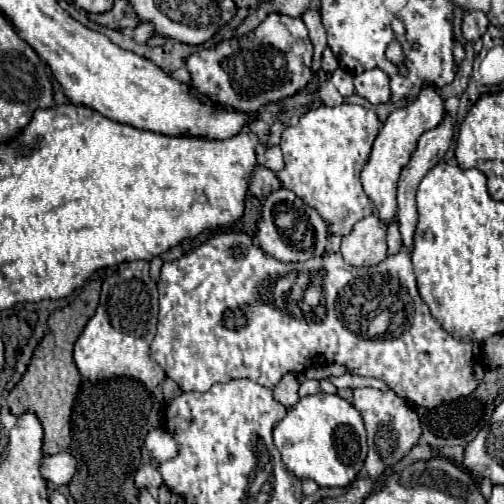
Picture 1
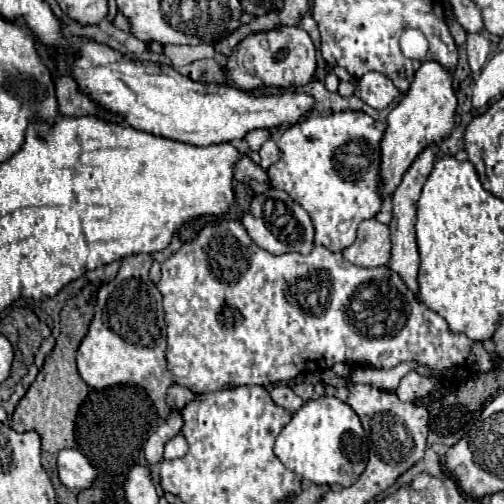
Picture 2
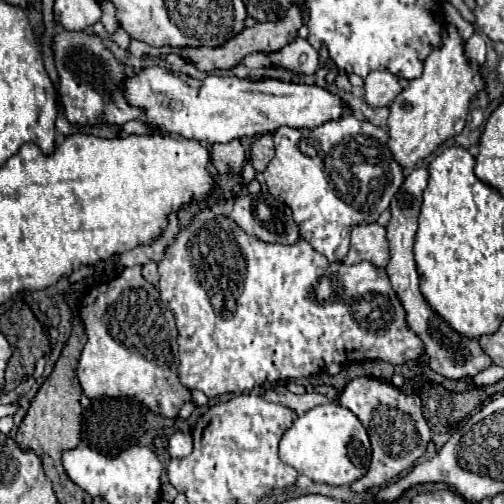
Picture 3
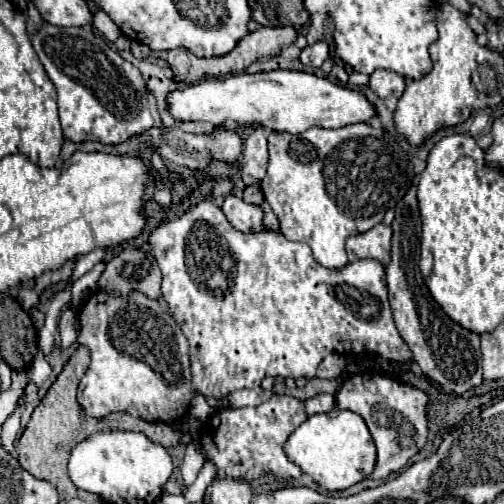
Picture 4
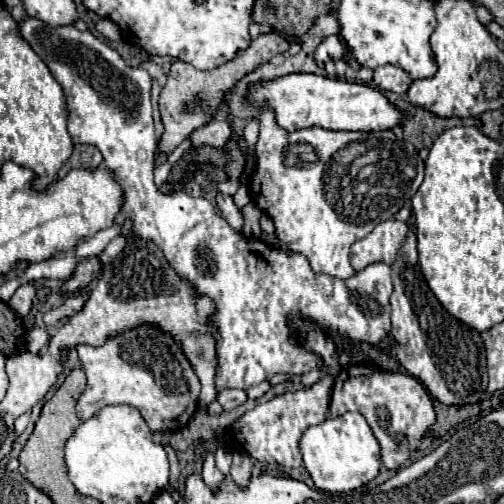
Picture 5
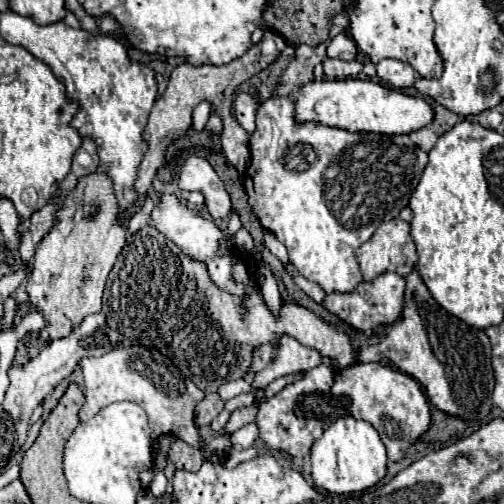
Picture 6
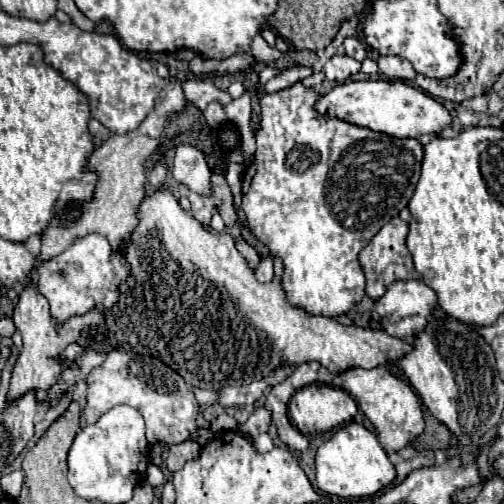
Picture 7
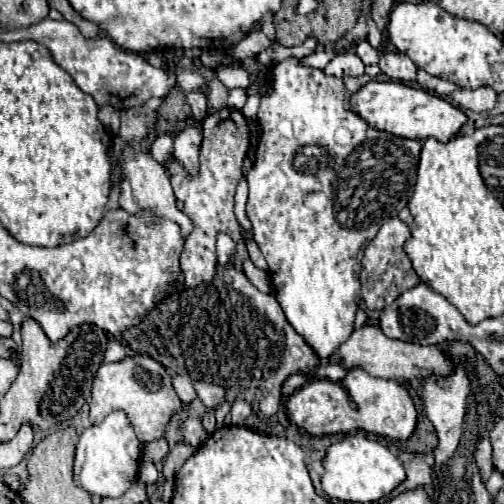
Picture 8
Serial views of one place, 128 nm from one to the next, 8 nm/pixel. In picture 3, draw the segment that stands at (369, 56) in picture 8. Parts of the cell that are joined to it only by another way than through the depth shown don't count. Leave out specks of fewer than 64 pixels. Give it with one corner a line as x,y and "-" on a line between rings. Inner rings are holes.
294,38
284,48
268,54
270,64
296,74
314,74
318,70
318,52
304,38

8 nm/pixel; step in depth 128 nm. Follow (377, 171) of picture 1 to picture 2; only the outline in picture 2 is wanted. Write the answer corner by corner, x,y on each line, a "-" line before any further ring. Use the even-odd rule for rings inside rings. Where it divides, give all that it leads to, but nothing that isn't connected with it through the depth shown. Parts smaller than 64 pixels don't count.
424,62
414,82
410,84
408,94
404,94
402,102
390,110
388,114
388,128
384,132
384,138
380,142
380,186
378,192
382,200
390,198
392,192
398,188
404,172
410,168
414,158
430,144
438,144
444,138
448,138
452,126
454,126
454,112
456,112
456,94
452,86
452,76
446,68
442,68
436,62

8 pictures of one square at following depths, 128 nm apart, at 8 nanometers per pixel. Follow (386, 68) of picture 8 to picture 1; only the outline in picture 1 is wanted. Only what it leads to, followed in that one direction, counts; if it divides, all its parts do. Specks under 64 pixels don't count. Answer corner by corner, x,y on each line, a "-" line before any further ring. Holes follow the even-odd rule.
366,70
354,78
356,94
368,98
372,104
384,104
390,100
390,86
388,86
388,76
378,70

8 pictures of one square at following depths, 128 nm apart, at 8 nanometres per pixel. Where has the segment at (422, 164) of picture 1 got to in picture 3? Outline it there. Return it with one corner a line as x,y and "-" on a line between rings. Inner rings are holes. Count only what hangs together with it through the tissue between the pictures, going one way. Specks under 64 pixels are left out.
416,168
412,170
404,184
400,186
400,192
392,198
390,204
390,224
386,226
388,230
388,242
390,242
390,262
386,266
386,272
390,276
390,282
400,296
406,312
408,312
408,326
422,338
426,346
426,356
430,362
430,368
450,380
458,380
462,376
474,376
482,370
486,370
492,360
490,356
480,348
478,340
464,338
456,334
424,300
420,288
418,288
418,272
416,272
416,262
414,262
414,238
416,238
416,228
418,228
418,214
420,214
420,204
422,204
422,192
428,184
428,168
-
450,332
450,334
448,334
-
450,336
450,338
448,338
-
450,344
450,346
448,346

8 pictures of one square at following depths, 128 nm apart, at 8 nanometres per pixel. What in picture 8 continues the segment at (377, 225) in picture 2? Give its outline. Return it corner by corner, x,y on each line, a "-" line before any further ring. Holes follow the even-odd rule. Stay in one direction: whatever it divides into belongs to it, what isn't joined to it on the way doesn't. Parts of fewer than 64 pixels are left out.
390,218
386,220
376,238
366,246
364,250
364,258
362,258
362,272
360,272
360,280
362,280
362,300
366,302
368,308
372,310
382,310
386,306
390,306
396,296
400,296
400,292
416,286
420,282
418,274
414,272
410,258
404,252
404,242
408,240
410,230
408,226
400,220
400,218

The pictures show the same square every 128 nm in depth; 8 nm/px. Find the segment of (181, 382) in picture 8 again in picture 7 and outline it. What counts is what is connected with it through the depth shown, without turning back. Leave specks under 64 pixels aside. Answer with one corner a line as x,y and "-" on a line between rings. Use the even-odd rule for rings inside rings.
198,388
198,390
194,390
194,394
196,394
196,400
200,406
210,406
210,404
218,402
218,398
220,398
220,394
214,390
200,390

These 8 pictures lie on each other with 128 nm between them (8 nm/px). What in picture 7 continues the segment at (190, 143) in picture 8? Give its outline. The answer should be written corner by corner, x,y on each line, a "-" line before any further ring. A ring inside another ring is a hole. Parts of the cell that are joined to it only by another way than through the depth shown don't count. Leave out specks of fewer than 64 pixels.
182,144
176,148
176,158
172,166
172,176
176,182
184,184
188,190
210,196
212,194
212,170
206,164
206,158
200,150

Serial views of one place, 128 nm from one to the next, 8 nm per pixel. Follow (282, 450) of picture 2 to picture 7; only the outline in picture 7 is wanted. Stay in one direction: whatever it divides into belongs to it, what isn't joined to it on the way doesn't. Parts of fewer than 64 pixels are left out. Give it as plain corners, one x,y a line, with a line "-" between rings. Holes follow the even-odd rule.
358,422
336,428
332,438
324,442
316,452
316,484
326,494
336,494
344,498
372,496
388,486
394,476
396,470
390,464
386,450
380,446
376,434

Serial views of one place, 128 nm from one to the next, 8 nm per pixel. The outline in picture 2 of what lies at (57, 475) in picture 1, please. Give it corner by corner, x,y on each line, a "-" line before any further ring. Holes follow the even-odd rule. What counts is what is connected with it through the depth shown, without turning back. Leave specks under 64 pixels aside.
76,448
62,450
58,454
58,478
70,490
84,490
96,478
96,468

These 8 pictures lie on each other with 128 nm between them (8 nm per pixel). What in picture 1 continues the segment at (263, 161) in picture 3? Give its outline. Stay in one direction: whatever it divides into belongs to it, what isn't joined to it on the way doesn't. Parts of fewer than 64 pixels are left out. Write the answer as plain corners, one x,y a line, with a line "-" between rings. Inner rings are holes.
272,146
266,150
266,162
264,162
266,168
270,168
272,172
278,172
284,168
284,160
282,160
282,152
280,152
280,146

